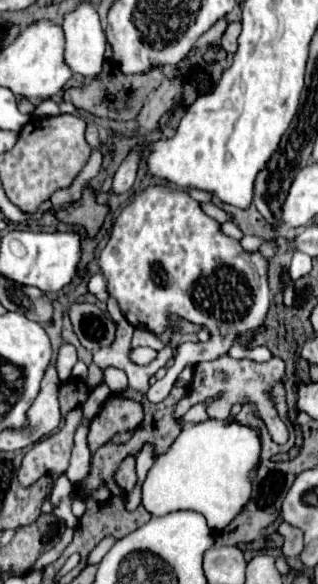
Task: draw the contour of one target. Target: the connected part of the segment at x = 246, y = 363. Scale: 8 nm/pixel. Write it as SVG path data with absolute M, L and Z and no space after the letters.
M221 356L219 360L211 360L211 362L201 362L193 368L193 380L189 384L187 394L173 406L173 416L181 418L193 404L203 402L209 396L219 396L209 408L207 414L211 418L227 418L231 412L233 404L255 404L257 406L257 414L261 416L261 420L267 424L271 438L277 444L285 444L289 440L289 430L283 424L283 420L277 414L275 408L275 400L271 396L271 390L275 386L275 382L279 382L285 374L285 364L281 358L271 358L265 364L259 364L255 360L233 360L231 356Z

